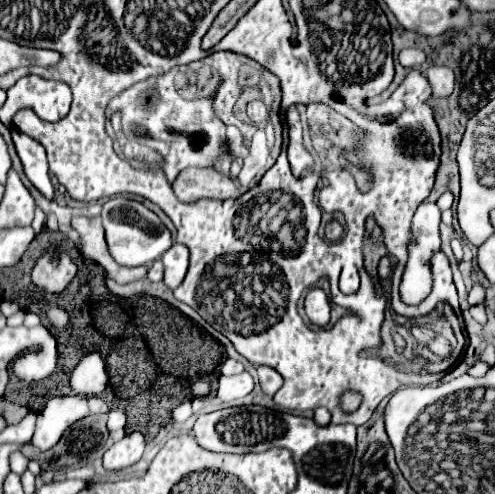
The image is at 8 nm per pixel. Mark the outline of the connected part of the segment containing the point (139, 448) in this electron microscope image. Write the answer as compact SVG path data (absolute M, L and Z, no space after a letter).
M134 431L126 435L122 441L114 443L104 453L104 467L106 469L124 469L134 465L144 453L144 435Z

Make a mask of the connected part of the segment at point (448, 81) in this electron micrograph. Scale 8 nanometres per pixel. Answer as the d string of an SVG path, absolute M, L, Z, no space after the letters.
M432 65L426 71L426 77L432 85L432 95L434 97L448 97L454 89L454 73L450 67L442 67L442 65Z

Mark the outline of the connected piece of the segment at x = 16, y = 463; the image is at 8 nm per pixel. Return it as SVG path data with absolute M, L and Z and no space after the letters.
M14 451L14 453L12 453L12 459L10 459L10 469L12 469L14 473L22 475L22 473L26 471L26 467L28 467L28 459L26 459L20 451Z

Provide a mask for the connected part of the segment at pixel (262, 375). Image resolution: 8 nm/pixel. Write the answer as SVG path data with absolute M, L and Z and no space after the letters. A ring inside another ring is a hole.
M258 367L258 379L266 395L274 395L282 387L282 375L276 373L272 367Z

